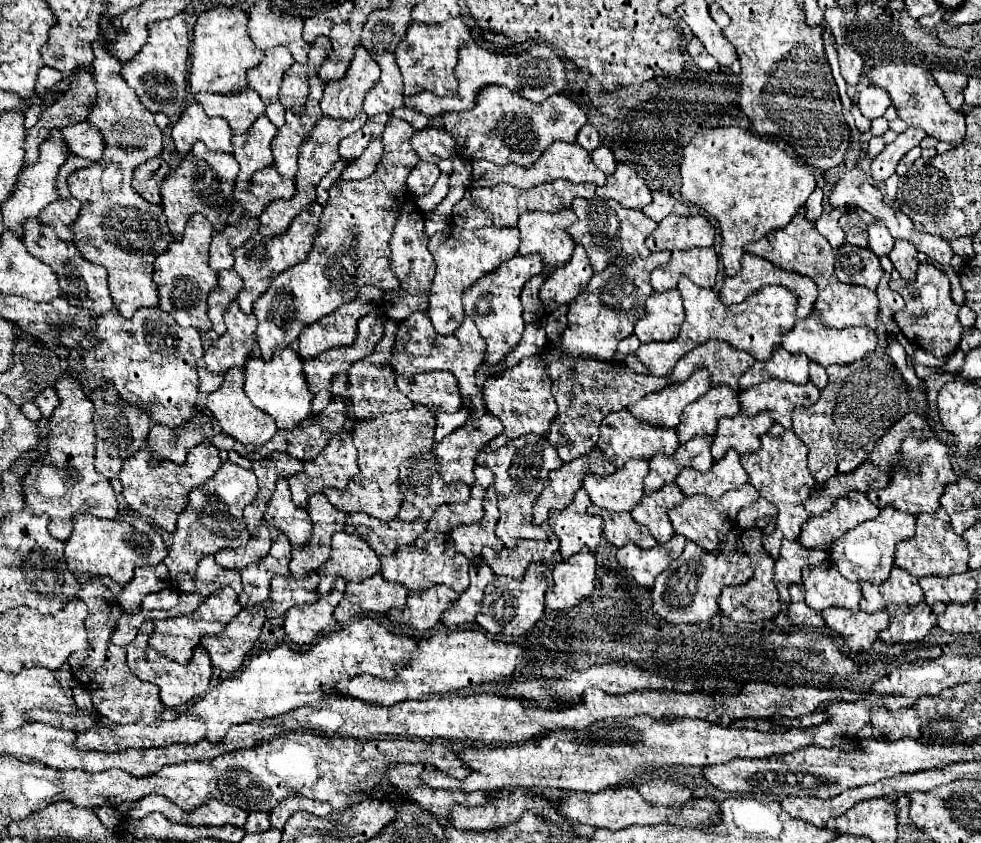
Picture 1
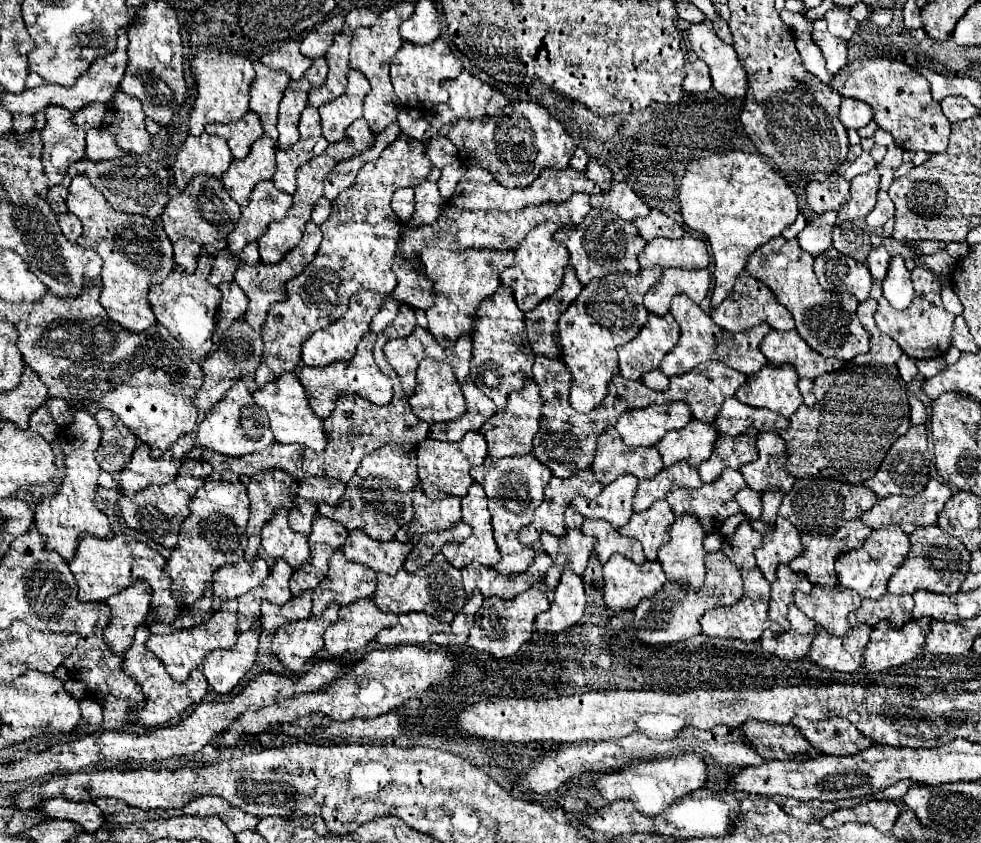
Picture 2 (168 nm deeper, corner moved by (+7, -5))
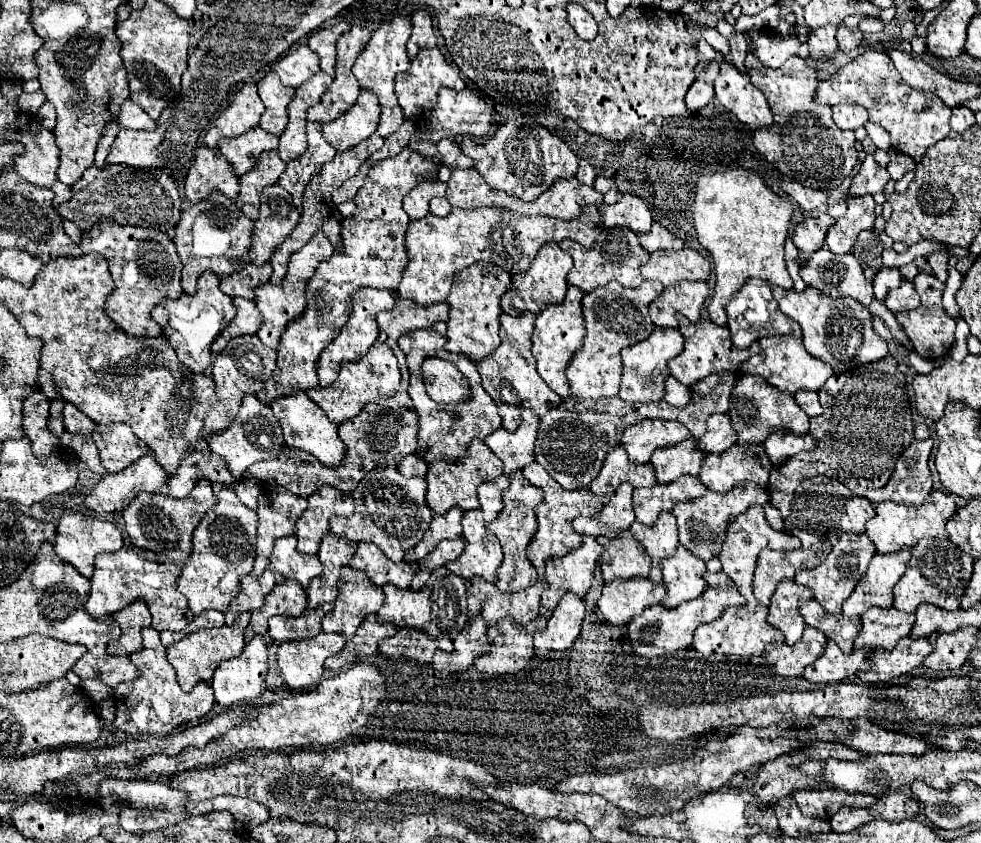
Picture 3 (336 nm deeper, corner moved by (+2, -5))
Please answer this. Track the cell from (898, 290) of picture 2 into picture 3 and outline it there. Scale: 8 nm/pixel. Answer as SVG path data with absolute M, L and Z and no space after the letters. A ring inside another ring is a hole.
M903 279L903 283L889 291L889 295L885 297L885 305L895 313L895 311L909 311L909 309L915 309L919 305L919 297L917 297L917 291L913 287L911 281Z

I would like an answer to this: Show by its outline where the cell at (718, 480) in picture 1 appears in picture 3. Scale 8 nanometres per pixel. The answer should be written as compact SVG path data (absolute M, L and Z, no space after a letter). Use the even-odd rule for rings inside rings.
M751 481L735 485L729 493L707 491L703 497L697 497L693 501L679 501L673 507L673 515L677 517L677 527L679 527L679 543L687 545L687 549L697 553L697 557L701 557L703 561L709 561L713 555L719 553L721 541L725 539L725 531L735 521L735 517L745 513L751 505L765 505L767 501L769 497L765 489Z

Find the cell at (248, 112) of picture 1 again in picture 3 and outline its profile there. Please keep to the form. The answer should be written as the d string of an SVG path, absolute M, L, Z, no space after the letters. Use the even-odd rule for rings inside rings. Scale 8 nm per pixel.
M257 125L249 131L245 131L243 135L237 135L237 137L231 137L231 139L221 139L217 147L235 165L235 173L243 175L249 169L253 169L253 165L257 163L257 157L263 151L279 147L279 137L265 133Z

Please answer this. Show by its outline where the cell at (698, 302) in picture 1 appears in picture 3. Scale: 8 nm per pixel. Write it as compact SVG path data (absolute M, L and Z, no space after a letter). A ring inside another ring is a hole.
M677 313L677 319L679 319L679 331L683 333L685 337L685 349L681 355L677 355L673 361L669 361L669 369L671 369L671 375L681 381L683 385L691 385L711 373L721 373L721 371L737 371L741 367L743 361L747 361L749 357L761 353L761 347L759 347L759 341L753 341L753 345L749 349L737 349L729 337L729 329L727 327L721 327L721 325L715 325L713 321L697 321L697 323L691 323L685 315Z

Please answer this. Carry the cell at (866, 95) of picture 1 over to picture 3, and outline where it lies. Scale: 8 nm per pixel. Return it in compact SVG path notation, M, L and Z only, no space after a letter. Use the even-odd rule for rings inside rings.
M835 105L833 107L833 121L839 129L857 129L869 121L867 109L861 105Z

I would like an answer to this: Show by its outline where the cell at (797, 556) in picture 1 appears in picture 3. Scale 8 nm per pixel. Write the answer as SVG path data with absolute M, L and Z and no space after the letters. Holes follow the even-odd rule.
M781 581L781 585L777 585L777 591L771 597L767 621L783 631L787 645L795 645L795 641L803 635L805 621L799 613L799 601L811 597L813 591L797 585L795 581Z

